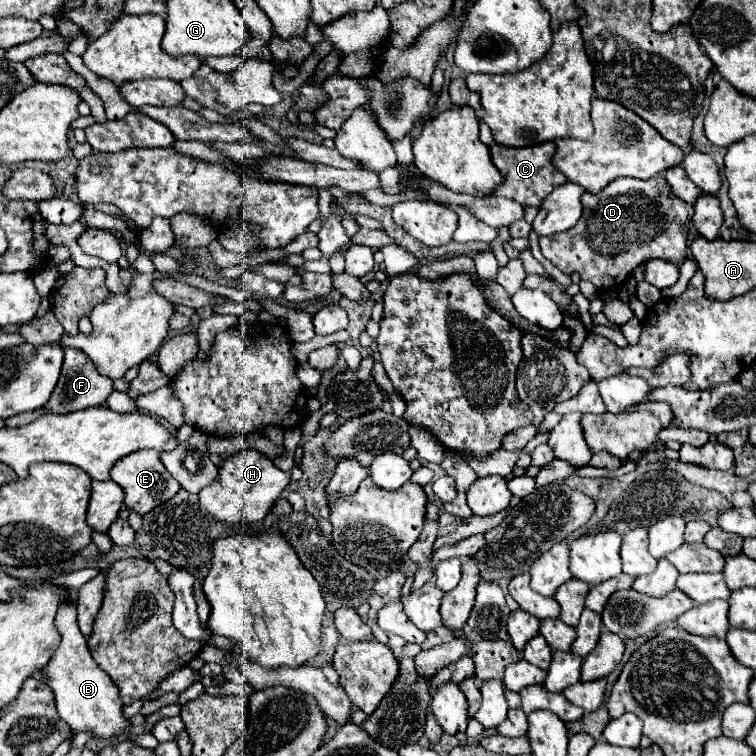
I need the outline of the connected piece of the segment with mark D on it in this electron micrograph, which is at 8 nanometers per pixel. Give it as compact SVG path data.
M662 174L650 180L618 178L602 192L582 196L584 212L578 224L558 236L542 236L540 250L564 274L578 272L598 290L610 292L622 286L632 270L648 260L662 258L680 266L688 256L688 230L694 206L672 194Z

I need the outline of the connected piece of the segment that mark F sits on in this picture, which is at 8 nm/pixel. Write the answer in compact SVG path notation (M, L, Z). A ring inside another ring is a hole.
M64 348L62 374L60 374L60 380L58 380L58 384L44 408L54 414L68 414L68 412L90 408L90 406L102 406L106 402L106 398L112 394L112 390L114 390L112 380L108 376L102 376L94 368L94 362L82 350Z

